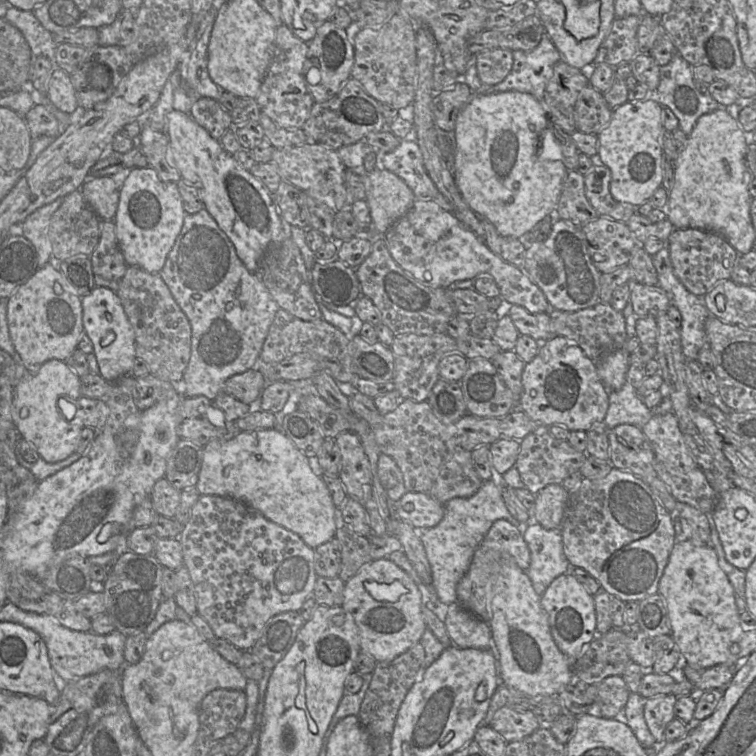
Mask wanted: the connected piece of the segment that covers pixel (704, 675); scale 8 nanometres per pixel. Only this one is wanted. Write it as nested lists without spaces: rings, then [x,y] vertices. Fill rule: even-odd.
[[[741,663],[717,664],[709,668],[692,667],[686,664],[682,668],[683,675],[698,690],[725,689],[739,669]]]

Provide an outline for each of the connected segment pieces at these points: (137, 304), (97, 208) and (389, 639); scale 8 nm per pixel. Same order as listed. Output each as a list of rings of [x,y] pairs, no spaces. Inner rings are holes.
[[[128,266],[117,290],[135,333],[135,356],[144,360],[155,377],[180,384],[191,354],[191,325],[159,273]]]
[[[111,177],[85,181],[80,191],[101,220],[113,220],[118,208],[120,188]]]
[[[387,558],[373,560],[364,565],[345,582],[342,607],[349,612],[358,627],[362,652],[372,655],[377,662],[389,661],[418,643],[427,629],[423,619],[422,594],[414,580],[400,567]]]

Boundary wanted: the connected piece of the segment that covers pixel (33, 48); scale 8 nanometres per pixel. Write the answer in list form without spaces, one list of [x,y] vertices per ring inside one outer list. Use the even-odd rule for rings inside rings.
[[[8,7],[4,19],[22,33],[33,57],[44,56],[55,65],[58,44],[53,40],[51,32],[42,26],[32,11]]]

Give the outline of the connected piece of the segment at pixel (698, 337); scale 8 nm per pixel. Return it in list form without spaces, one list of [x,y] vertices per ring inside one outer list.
[[[667,245],[652,255],[652,262],[657,272],[658,286],[665,290],[670,303],[681,314],[680,335],[684,356],[696,360],[701,348],[708,346],[704,322],[710,314],[704,296],[689,292],[676,277]]]

